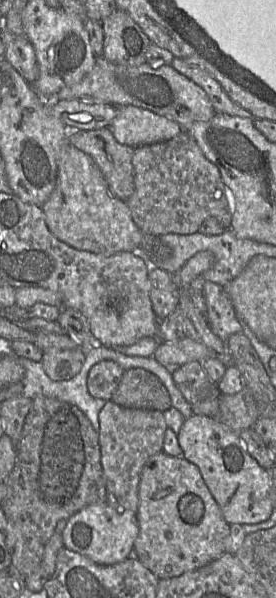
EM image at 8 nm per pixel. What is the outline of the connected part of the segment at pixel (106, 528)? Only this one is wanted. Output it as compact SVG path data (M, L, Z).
M107 501L88 505L67 519L61 532L64 546L99 565L113 565L133 556L134 542L139 533L136 514L117 511Z

